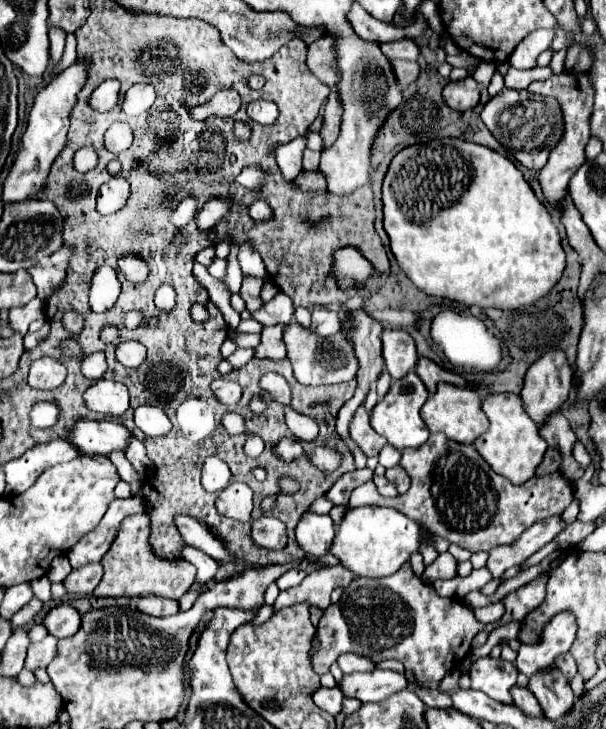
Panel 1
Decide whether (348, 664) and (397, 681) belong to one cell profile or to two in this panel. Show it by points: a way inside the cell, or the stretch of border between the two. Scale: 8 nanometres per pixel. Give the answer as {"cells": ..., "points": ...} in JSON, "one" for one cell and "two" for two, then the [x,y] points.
{"cells":"two","points":[[345,675],[354,675],[358,672],[369,672],[370,670],[373,670],[375,668]]}

